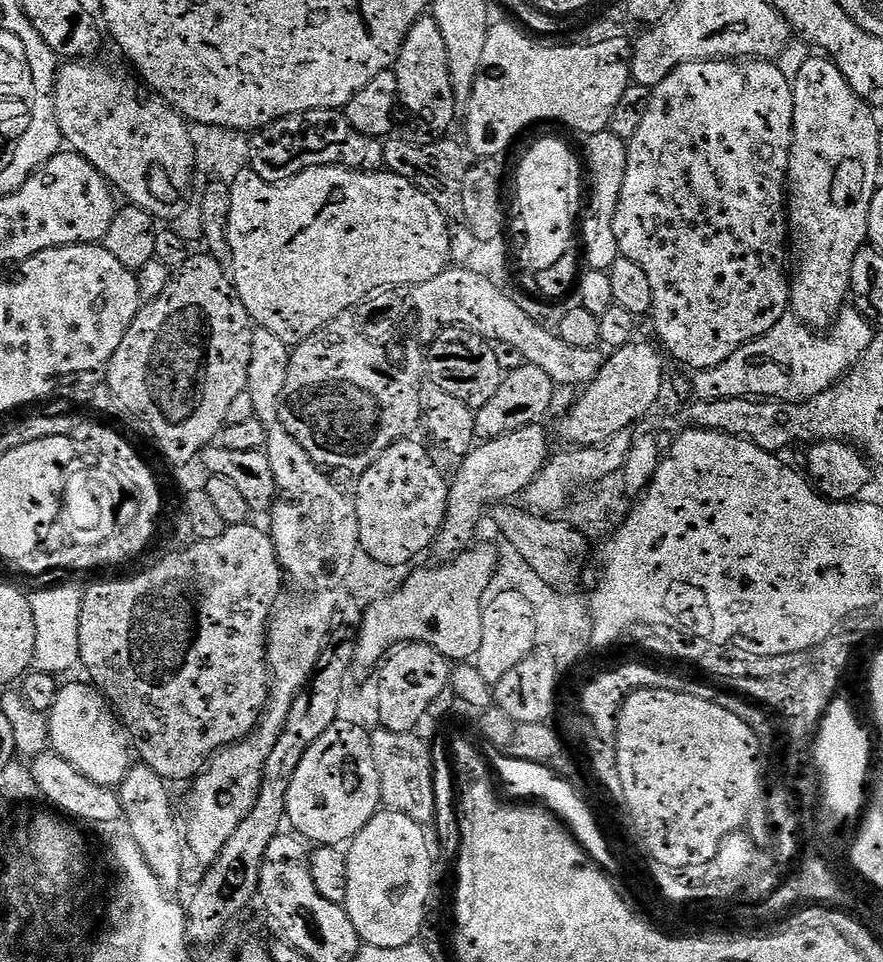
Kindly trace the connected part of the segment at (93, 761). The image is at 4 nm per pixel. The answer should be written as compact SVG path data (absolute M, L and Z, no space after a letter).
M84 680L63 683L56 691L47 721L53 755L69 762L76 773L104 787L117 787L124 780L134 763L134 749L120 717L94 684Z

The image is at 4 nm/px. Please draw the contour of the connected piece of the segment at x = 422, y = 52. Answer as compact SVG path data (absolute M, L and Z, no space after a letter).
M431 15L421 16L418 22L406 34L406 42L396 56L394 71L398 78L398 100L408 112L421 116L426 123L432 124L436 134L444 134L456 116L458 101L452 89L452 79L448 69L446 42L442 38L442 30L438 30L436 21Z

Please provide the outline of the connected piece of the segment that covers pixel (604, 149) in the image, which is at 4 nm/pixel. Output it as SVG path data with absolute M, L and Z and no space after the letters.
M612 130L593 132L587 137L582 151L586 176L592 179L592 197L588 200L588 213L584 225L579 225L578 236L584 239L584 260L588 268L607 272L621 256L618 238L614 238L614 214L618 210L618 198L622 194L622 182L626 178L628 146L625 137L615 136Z

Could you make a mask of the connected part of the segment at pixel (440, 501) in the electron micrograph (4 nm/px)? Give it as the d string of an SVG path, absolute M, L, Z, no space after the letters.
M419 439L399 440L390 450L378 458L366 471L359 473L355 481L354 491L356 493L356 513L358 514L358 530L362 548L371 553L374 560L385 563L386 566L394 566L403 569L404 564L411 562L415 556L420 556L433 547L436 536L446 514L448 505L449 481L444 480L442 473L436 469L432 456L423 448Z

